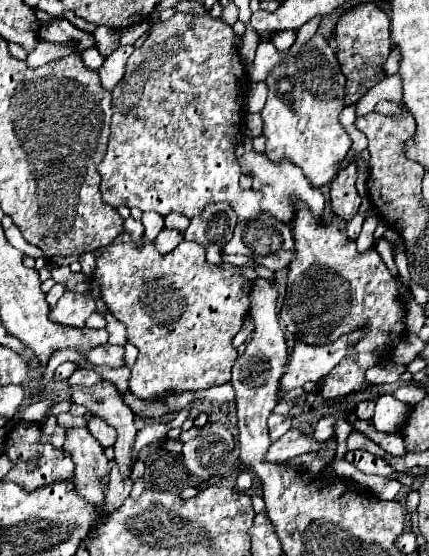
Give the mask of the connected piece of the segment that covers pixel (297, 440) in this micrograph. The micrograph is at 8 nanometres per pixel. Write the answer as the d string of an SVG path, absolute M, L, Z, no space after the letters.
M290 429L288 433L284 433L278 441L274 441L270 445L270 449L264 453L264 461L268 463L282 463L290 457L308 453L308 451L318 451L318 443L312 441L310 437L306 437L304 433L300 433L298 429Z

